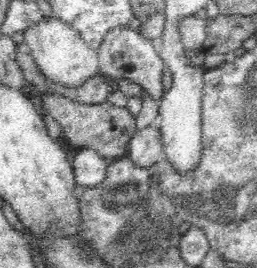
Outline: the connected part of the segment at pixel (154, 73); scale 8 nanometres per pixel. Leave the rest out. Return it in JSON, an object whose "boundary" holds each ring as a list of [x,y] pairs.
{"boundary":[[[128,26],[112,28],[104,36],[100,48],[97,50],[97,60],[99,61],[100,74],[109,80],[128,79],[134,81],[142,87],[142,90],[146,90],[158,104],[164,97],[162,76],[165,66],[163,60],[152,40],[142,36],[138,30]]]}

